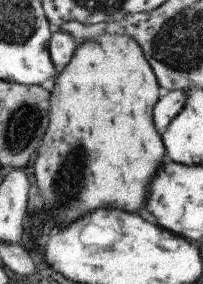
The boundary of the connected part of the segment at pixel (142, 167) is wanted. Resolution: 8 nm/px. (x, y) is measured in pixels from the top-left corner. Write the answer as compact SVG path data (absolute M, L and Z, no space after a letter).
M102 33L97 39L78 42L70 62L55 81L49 96L49 125L34 165L46 217L71 223L76 216L96 208L120 208L136 212L146 202L146 188L164 160L165 148L156 130L153 110L160 86L143 48L130 35Z

